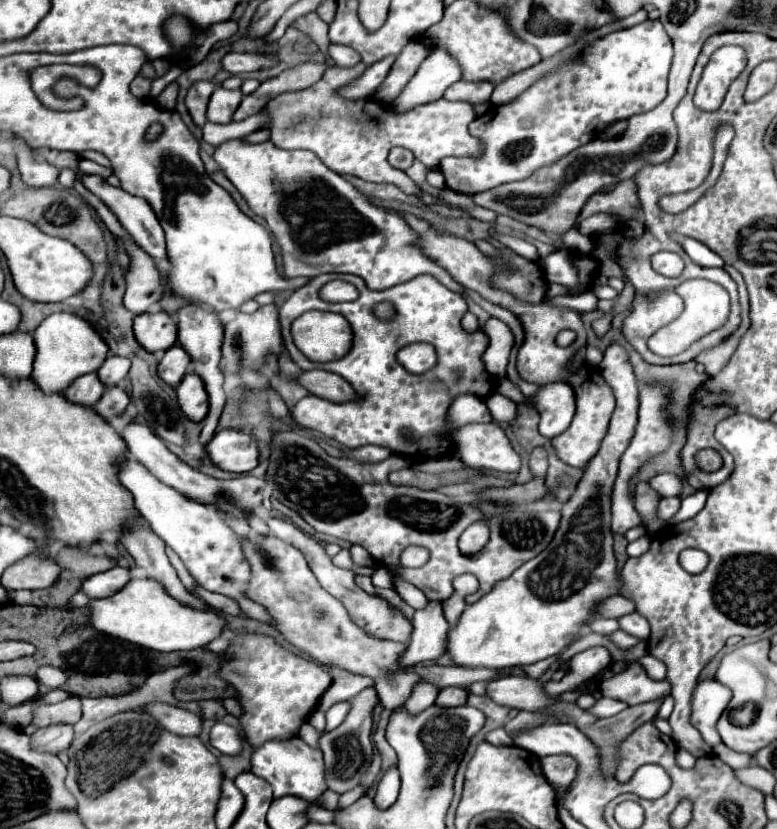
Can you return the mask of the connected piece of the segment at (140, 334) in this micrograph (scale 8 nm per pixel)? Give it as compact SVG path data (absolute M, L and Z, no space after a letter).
M140 314L134 318L134 336L146 352L168 350L176 342L176 322L166 314Z

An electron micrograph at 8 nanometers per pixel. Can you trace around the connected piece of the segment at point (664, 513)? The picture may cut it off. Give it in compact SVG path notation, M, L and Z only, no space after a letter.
M662 498L658 506L658 516L668 522L670 518L674 518L678 510L680 510L680 498Z

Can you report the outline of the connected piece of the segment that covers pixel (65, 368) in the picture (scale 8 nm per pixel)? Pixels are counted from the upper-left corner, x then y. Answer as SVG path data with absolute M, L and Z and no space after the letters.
M60 312L48 316L34 330L32 336L36 342L36 358L34 358L34 372L30 380L46 394L62 394L76 378L90 372L98 372L98 368L108 356L108 346L100 338L100 334L96 334L86 320L74 314Z

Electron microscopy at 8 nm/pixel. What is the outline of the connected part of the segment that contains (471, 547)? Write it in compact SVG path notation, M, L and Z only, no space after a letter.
M476 522L468 526L460 536L460 550L464 554L478 552L488 542L488 526L484 522Z

